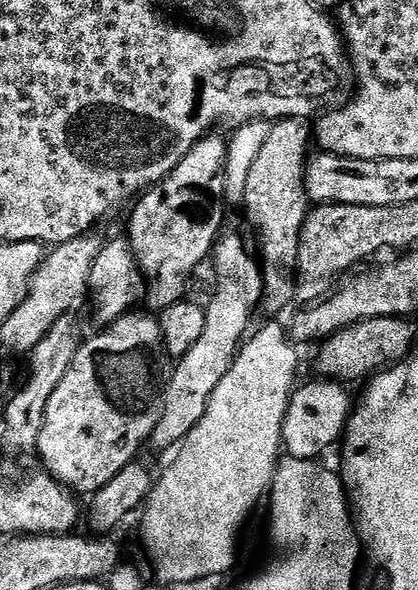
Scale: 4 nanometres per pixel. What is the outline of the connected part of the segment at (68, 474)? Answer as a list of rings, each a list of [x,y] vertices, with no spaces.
[[[130,311],[125,316],[118,319],[113,325],[104,326],[93,338],[86,340],[82,344],[81,349],[75,355],[75,359],[71,363],[71,367],[67,371],[67,375],[63,375],[63,383],[59,383],[59,387],[55,387],[55,395],[51,395],[51,399],[47,403],[47,415],[43,419],[43,431],[37,440],[36,452],[41,453],[41,461],[44,472],[52,475],[58,483],[64,485],[66,489],[74,494],[92,495],[97,490],[102,489],[107,483],[111,483],[111,479],[115,479],[115,475],[119,475],[119,471],[123,471],[123,467],[134,464],[137,452],[141,449],[141,444],[148,442],[155,431],[155,423],[159,423],[159,415],[163,415],[163,403],[165,402],[165,392],[169,386],[169,374],[171,372],[171,356],[166,349],[165,335],[162,333],[160,320],[156,316],[144,317],[138,311]]]

